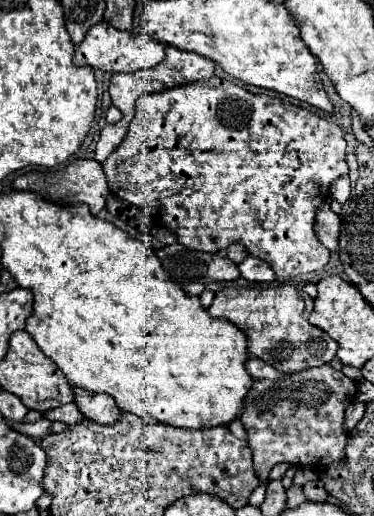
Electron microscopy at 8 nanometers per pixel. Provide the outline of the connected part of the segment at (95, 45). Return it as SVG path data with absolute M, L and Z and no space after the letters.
M98 22L94 28L90 28L82 40L82 44L76 48L74 64L76 66L92 66L100 68L104 72L136 72L156 66L160 60L164 60L164 44L152 40L144 32L138 30L118 30L112 28L108 22Z

